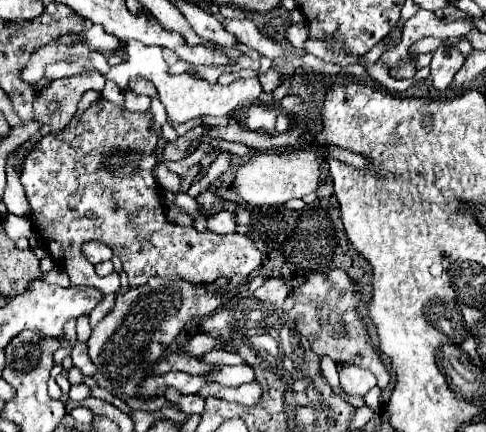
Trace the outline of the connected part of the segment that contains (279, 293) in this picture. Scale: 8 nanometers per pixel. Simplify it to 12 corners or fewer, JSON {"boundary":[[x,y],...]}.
{"boundary":[[266,278],[254,292],[280,308],[288,296],[288,286],[280,278]]}

